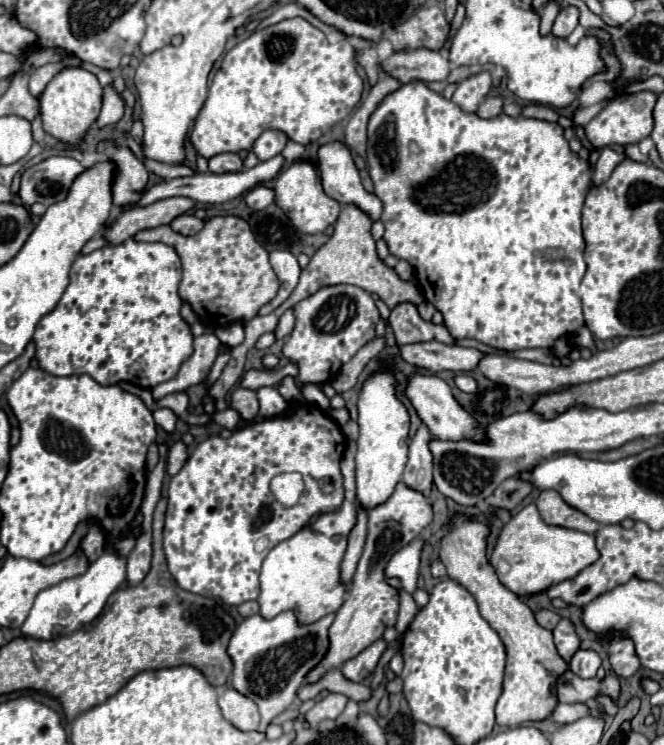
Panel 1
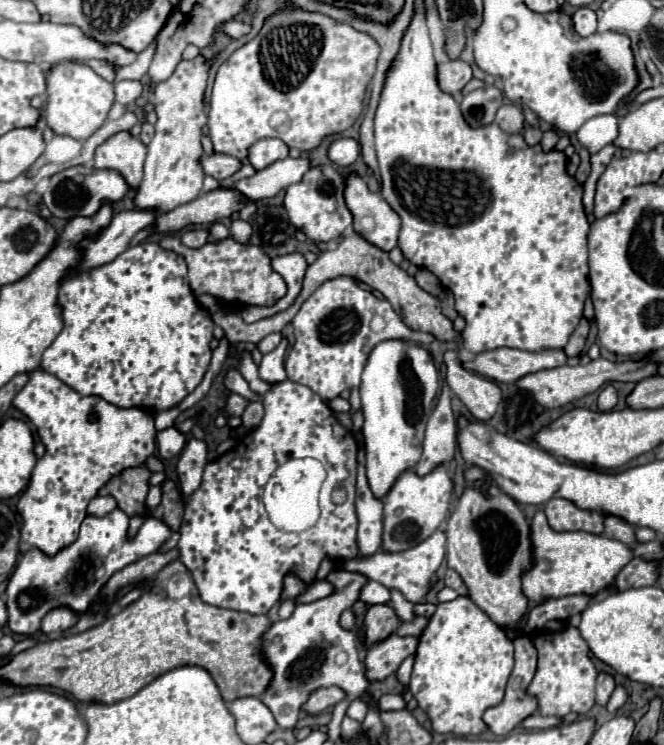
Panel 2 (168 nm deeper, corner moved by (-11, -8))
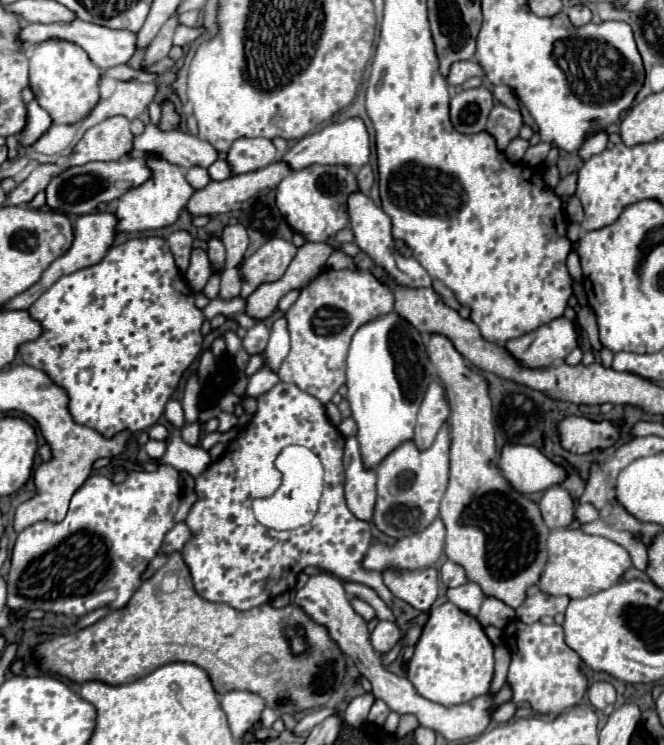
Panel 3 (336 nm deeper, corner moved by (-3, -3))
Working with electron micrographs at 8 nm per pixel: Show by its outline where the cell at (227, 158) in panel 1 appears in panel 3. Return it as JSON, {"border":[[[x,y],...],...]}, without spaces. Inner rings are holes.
{"border":[[[147,125],[141,135],[133,139],[129,157],[159,157],[183,169],[193,165],[209,167],[217,159],[217,151],[211,143],[185,131],[161,131],[155,125]]]}

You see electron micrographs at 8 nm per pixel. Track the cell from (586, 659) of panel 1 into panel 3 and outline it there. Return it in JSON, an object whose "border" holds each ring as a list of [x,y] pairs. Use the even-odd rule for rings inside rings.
{"border":[[[597,681],[597,683],[593,683],[593,685],[589,687],[587,695],[589,695],[591,705],[593,705],[595,709],[599,709],[599,711],[603,711],[607,705],[613,705],[615,699],[617,699],[617,695],[615,695],[615,687],[613,687],[611,683],[605,683],[605,681]]]}

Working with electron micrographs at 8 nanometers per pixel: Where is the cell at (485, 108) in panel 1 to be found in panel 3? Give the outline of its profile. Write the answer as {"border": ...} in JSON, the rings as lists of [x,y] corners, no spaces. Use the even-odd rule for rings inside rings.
{"border":[[[497,103],[493,107],[493,111],[489,113],[489,121],[487,121],[485,131],[495,139],[497,149],[505,151],[505,147],[519,135],[521,125],[523,125],[523,117],[519,111]]]}

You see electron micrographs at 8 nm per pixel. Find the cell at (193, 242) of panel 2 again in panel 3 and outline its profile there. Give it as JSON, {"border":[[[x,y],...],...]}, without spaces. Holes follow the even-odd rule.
{"border":[[[175,231],[167,237],[167,243],[169,243],[169,249],[175,257],[175,265],[179,267],[181,273],[187,271],[189,267],[189,255],[191,255],[191,249],[193,249],[193,237],[187,233],[187,231]]]}

